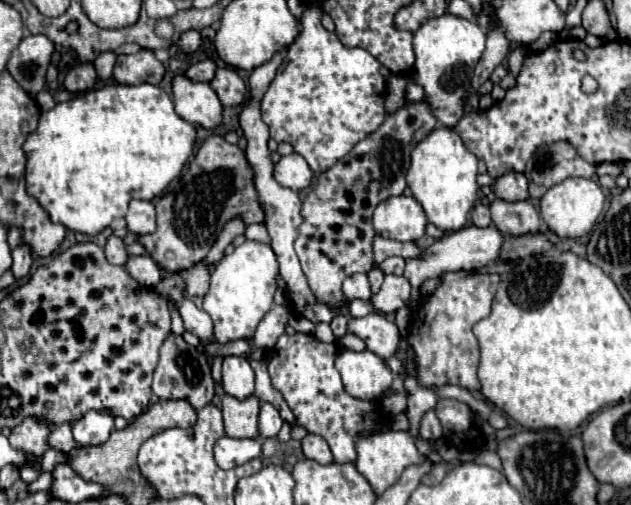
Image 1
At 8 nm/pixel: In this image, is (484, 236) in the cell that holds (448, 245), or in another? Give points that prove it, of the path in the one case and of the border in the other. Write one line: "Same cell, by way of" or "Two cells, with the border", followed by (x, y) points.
Same cell, by way of (467, 238)

